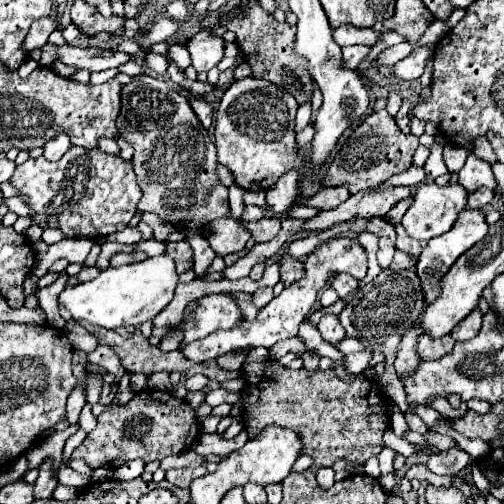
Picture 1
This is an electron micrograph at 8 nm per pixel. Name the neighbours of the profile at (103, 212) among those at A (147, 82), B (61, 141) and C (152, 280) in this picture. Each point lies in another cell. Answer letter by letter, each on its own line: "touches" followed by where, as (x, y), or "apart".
A: touches (138, 185)
B: touches (56, 160)
C: apart

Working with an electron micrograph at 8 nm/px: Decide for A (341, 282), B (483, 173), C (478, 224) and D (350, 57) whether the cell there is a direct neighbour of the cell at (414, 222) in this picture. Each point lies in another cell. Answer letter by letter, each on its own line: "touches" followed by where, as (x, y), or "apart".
A: apart
B: touches (463, 186)
C: touches (448, 230)
D: apart

